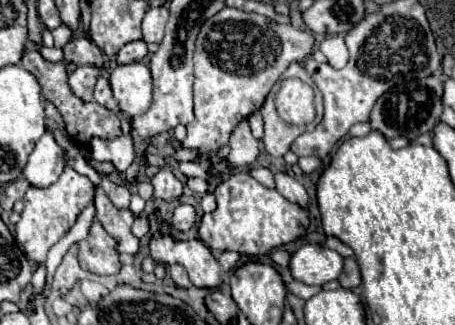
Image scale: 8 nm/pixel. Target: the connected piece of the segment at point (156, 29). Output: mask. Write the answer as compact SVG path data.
M164 5L148 9L148 13L144 15L144 21L142 21L144 41L146 43L160 43L164 37L166 21L168 21L168 9Z

